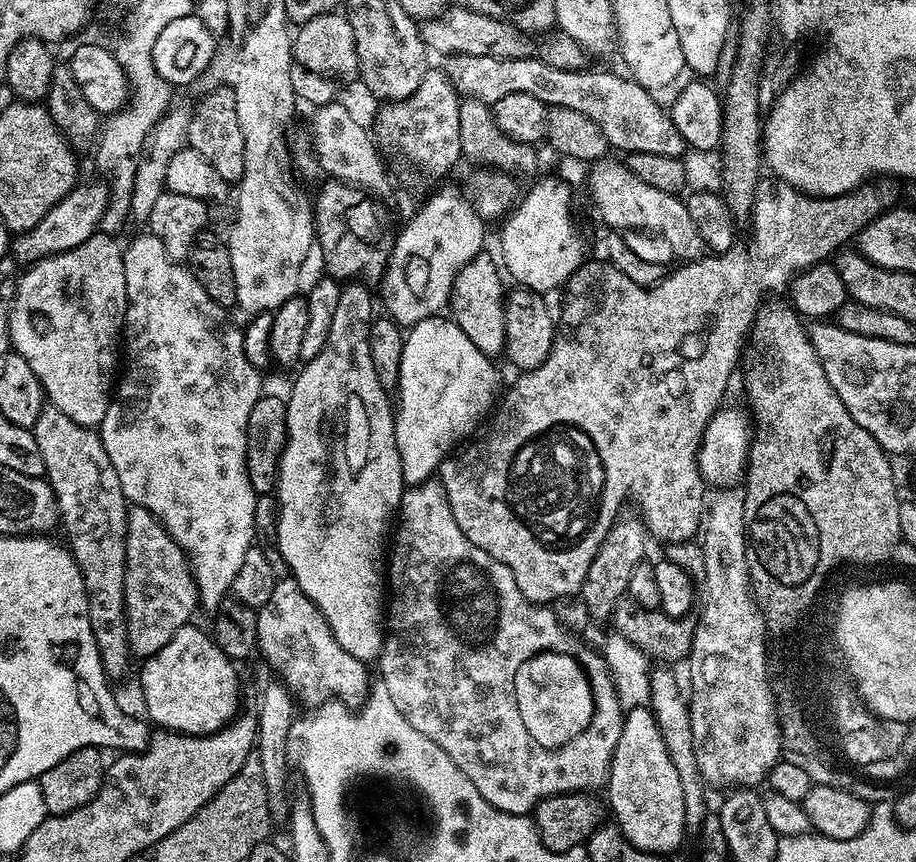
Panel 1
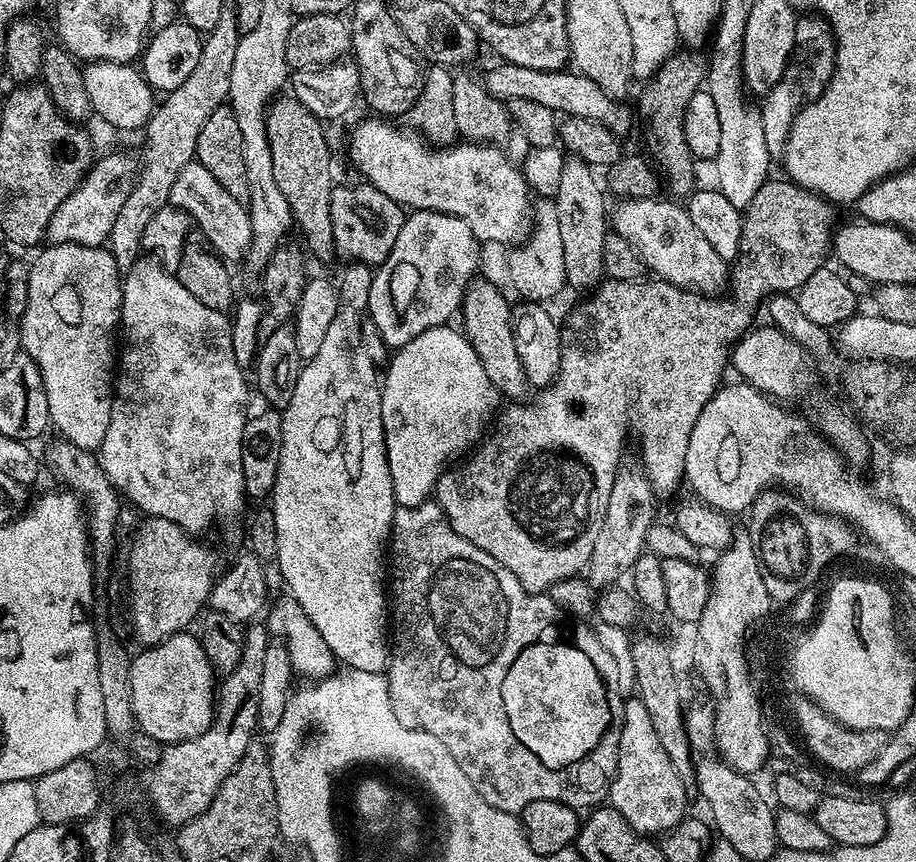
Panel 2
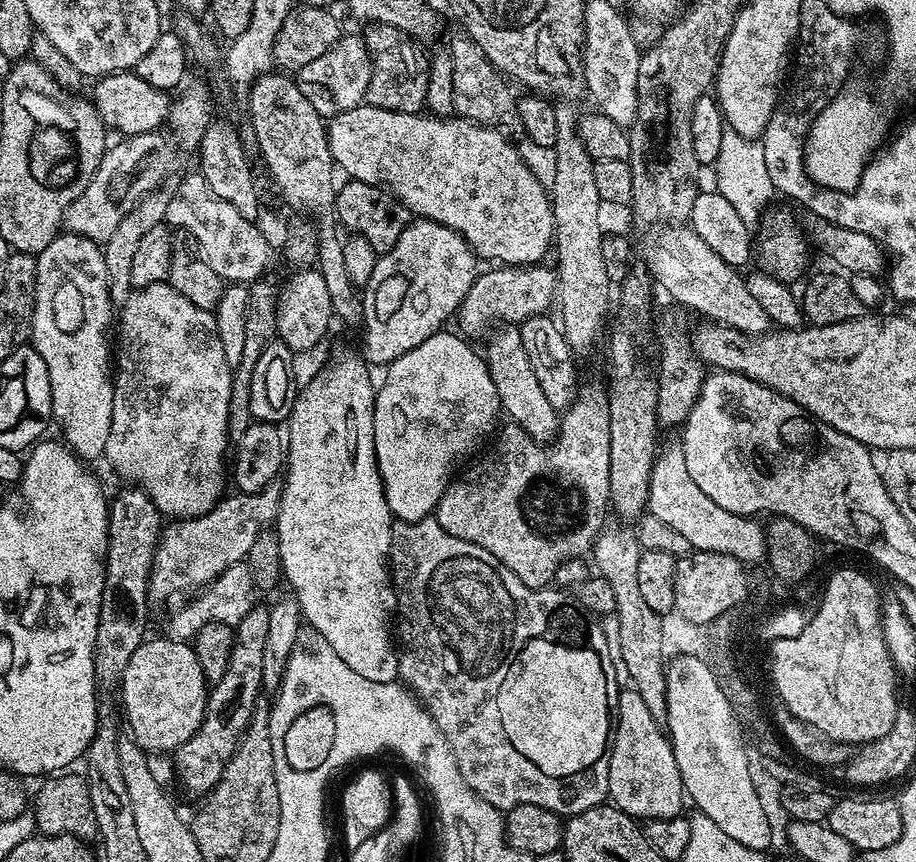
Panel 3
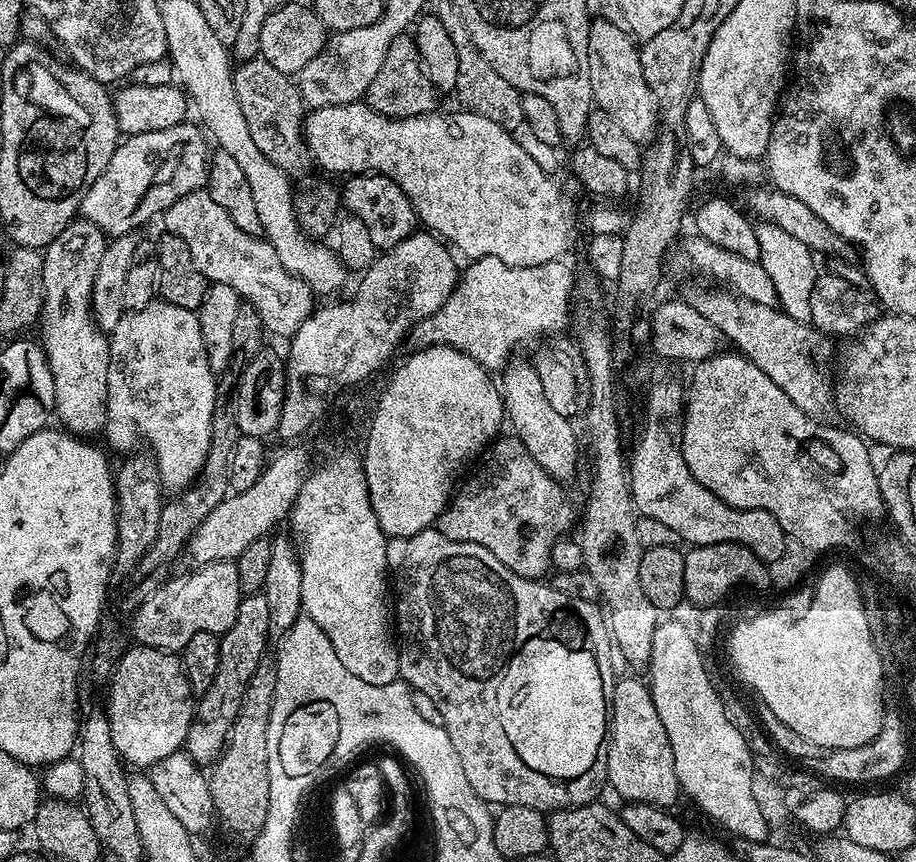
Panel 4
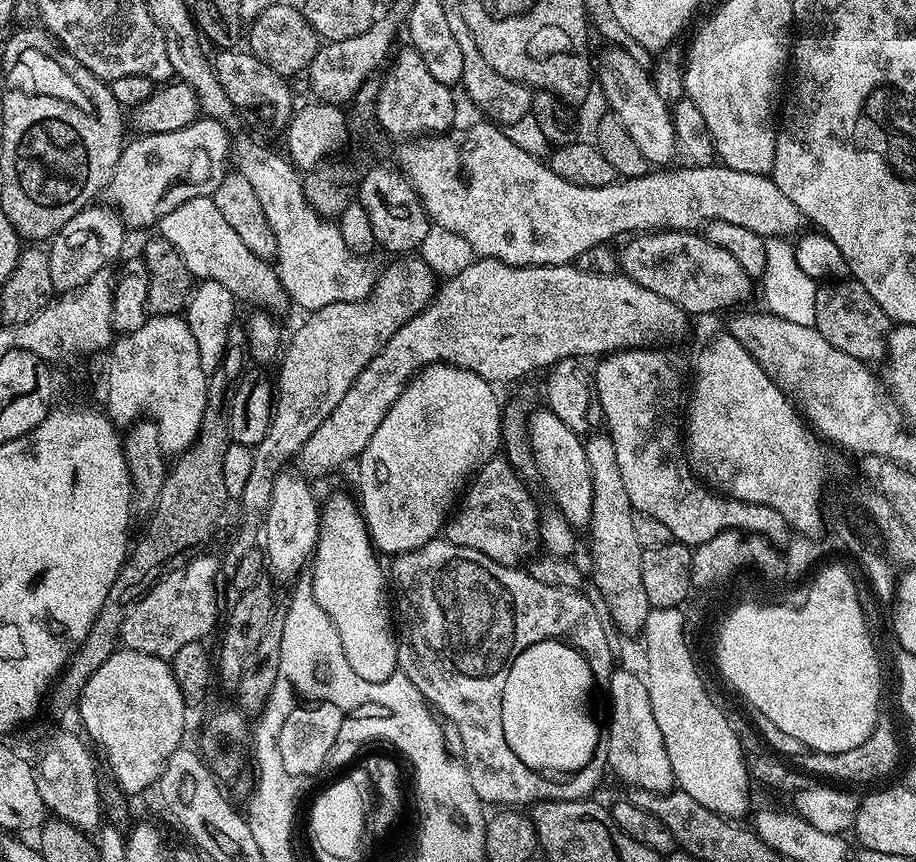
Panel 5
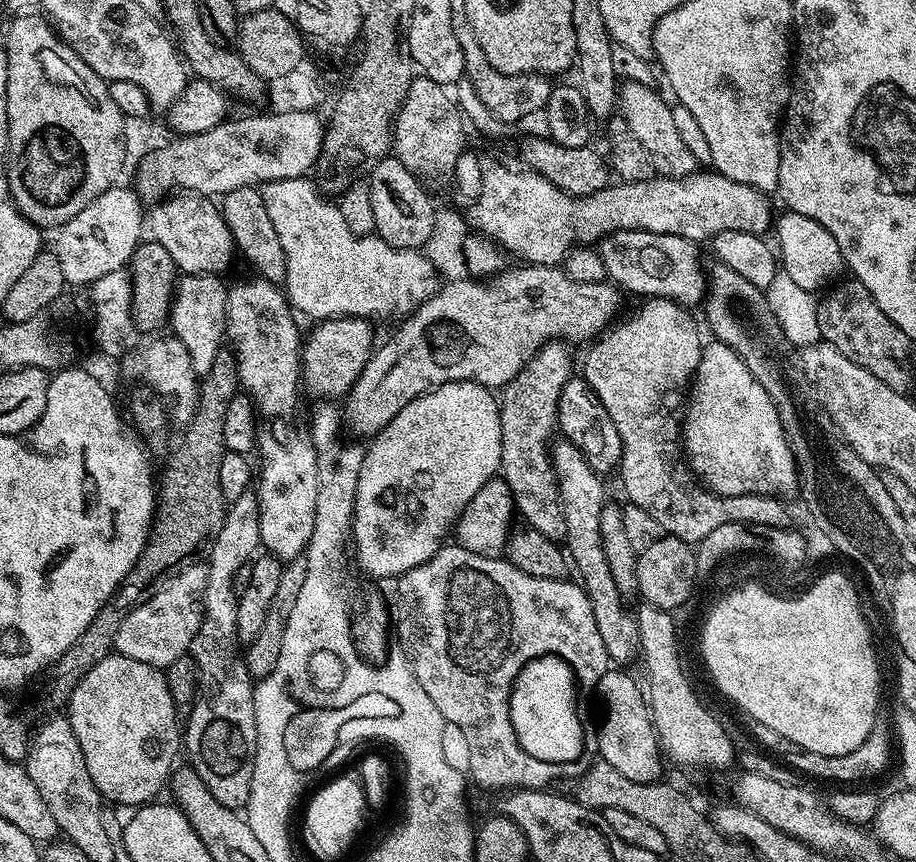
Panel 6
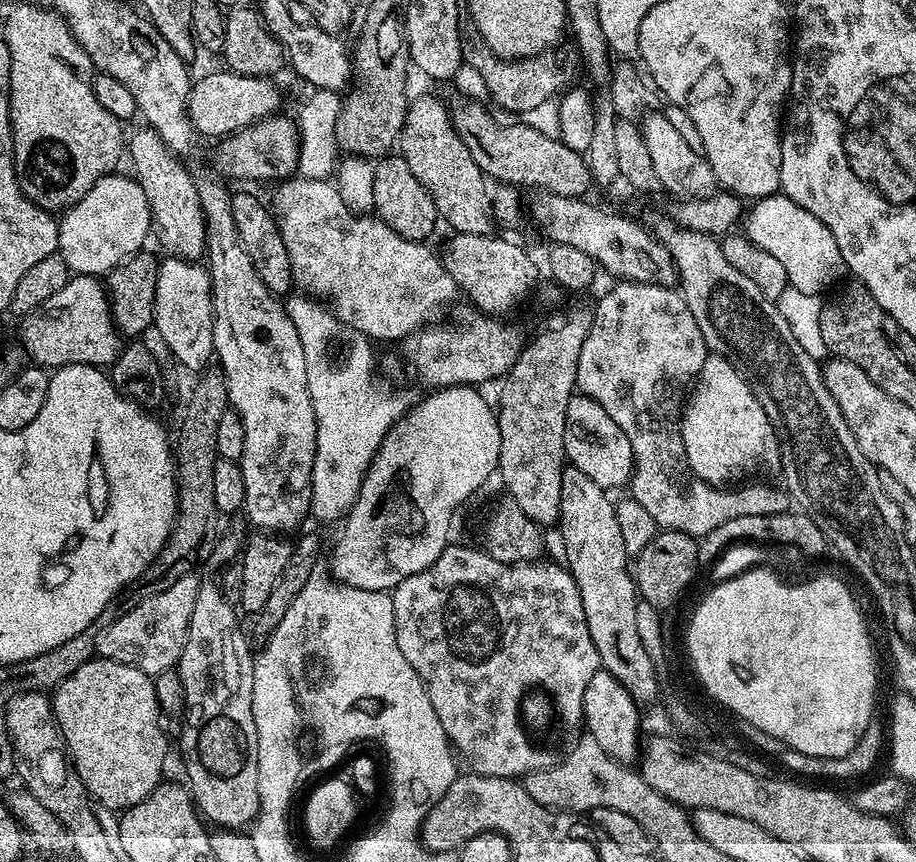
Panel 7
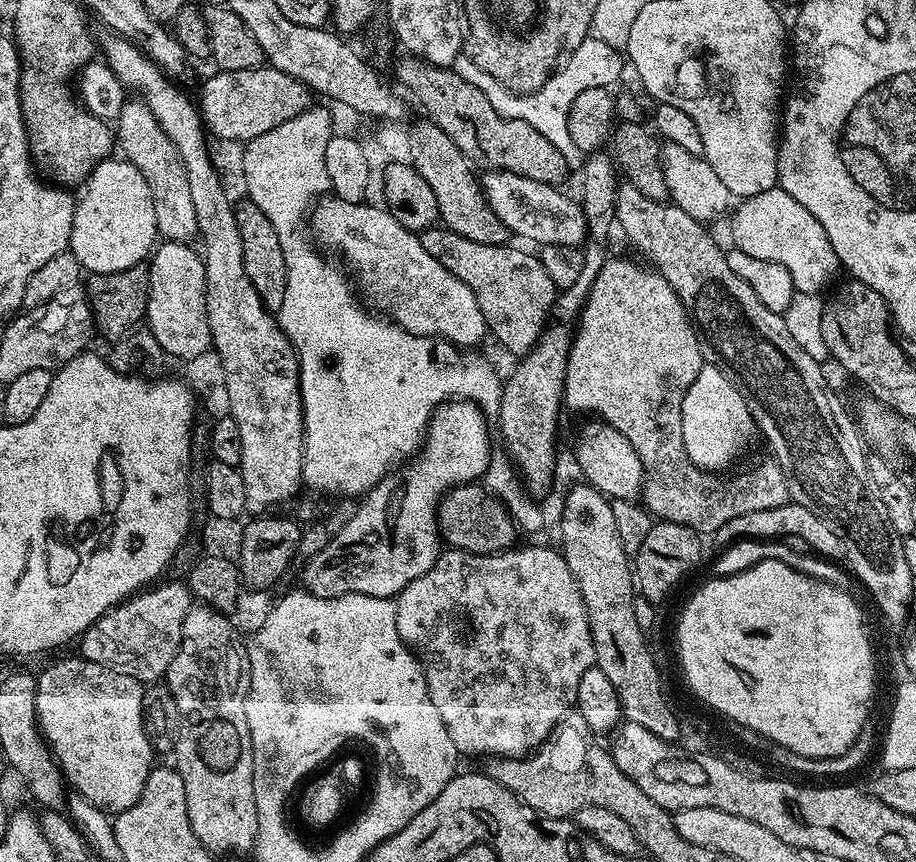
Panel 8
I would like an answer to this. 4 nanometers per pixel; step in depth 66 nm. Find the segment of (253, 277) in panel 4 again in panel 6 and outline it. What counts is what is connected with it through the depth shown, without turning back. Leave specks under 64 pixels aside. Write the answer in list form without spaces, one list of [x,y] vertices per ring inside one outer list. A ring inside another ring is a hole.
[[[172,194],[153,203],[151,208],[146,216],[147,231],[151,239],[166,246],[181,273],[193,276],[224,274],[231,266],[236,244],[215,199],[199,194]]]

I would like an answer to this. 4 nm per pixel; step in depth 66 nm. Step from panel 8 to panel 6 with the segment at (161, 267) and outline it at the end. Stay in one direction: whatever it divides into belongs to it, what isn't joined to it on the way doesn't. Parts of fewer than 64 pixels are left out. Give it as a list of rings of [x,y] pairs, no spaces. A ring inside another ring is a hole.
[[[184,274],[177,279],[176,291],[172,293],[172,309],[168,312],[170,332],[178,342],[182,342],[182,346],[186,346],[186,354],[190,354],[190,366],[194,366],[197,378],[209,373],[214,358],[226,340],[224,323],[228,288],[220,280],[223,279],[216,274]]]

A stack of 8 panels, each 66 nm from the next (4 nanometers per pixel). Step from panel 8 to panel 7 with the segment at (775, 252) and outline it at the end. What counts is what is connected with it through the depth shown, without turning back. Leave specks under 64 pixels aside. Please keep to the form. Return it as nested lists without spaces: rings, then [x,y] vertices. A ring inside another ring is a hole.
[[[783,194],[762,197],[751,206],[753,208],[749,212],[747,209],[742,220],[743,231],[750,243],[782,262],[791,288],[800,290],[802,294],[820,296],[837,283],[835,280],[840,275],[845,275],[842,250],[838,250],[834,234],[830,234],[830,230],[826,230],[826,226],[818,222],[818,218],[810,214],[810,210],[802,210],[798,202]]]

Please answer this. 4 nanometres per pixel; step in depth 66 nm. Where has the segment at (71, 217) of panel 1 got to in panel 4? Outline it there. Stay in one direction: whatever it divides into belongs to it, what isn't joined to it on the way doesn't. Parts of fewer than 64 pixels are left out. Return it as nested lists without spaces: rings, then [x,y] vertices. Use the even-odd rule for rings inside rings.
[[[185,122],[137,136],[124,136],[117,143],[106,170],[102,170],[94,186],[86,190],[79,215],[98,226],[108,238],[135,233],[139,224],[155,216],[157,219],[169,206],[178,202],[178,198],[201,191],[207,185],[208,144],[210,140],[205,129],[196,122]]]

